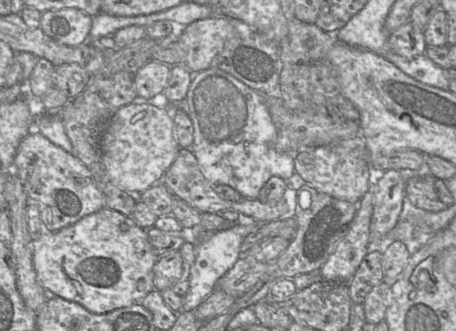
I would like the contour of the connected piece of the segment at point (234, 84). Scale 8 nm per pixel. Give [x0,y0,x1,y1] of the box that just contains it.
[180,67,295,199]

